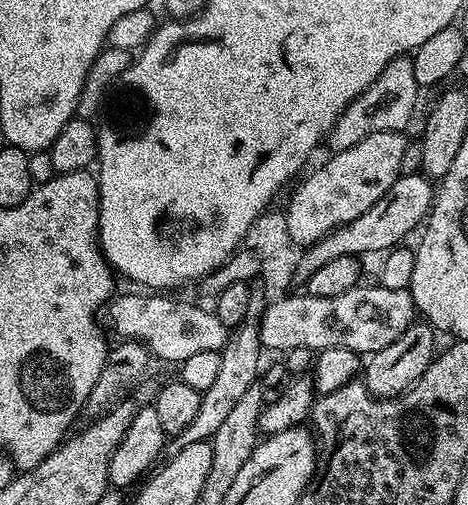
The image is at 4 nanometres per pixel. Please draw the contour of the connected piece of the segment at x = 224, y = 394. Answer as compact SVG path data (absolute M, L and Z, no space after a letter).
M259 288L252 289L249 296L249 306L244 320L239 326L234 327L227 335L227 343L219 351L221 356L221 368L217 372L217 380L210 388L201 391L201 408L197 411L197 416L190 422L189 428L185 432L174 435L169 442L171 454L181 452L185 444L197 444L211 439L221 428L221 423L227 419L229 412L245 392L249 392L256 385L255 377L259 374L259 354L261 347L259 345L259 320L263 317L265 309L264 291Z

